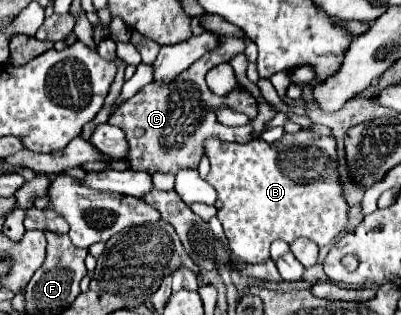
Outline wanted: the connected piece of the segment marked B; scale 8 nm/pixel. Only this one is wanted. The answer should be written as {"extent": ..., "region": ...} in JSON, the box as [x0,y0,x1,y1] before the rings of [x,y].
{"extent":[205,139,347,263],"region":[[[219,139],[205,141],[205,153],[211,159],[211,171],[205,181],[217,191],[223,207],[217,211],[229,239],[231,251],[245,263],[261,263],[269,255],[269,245],[275,239],[291,243],[297,237],[307,237],[319,247],[329,245],[347,227],[347,203],[341,197],[341,183],[337,179],[337,151],[335,141],[329,139],[329,155],[313,145],[269,145],[263,139],[247,143],[221,143]]]}

